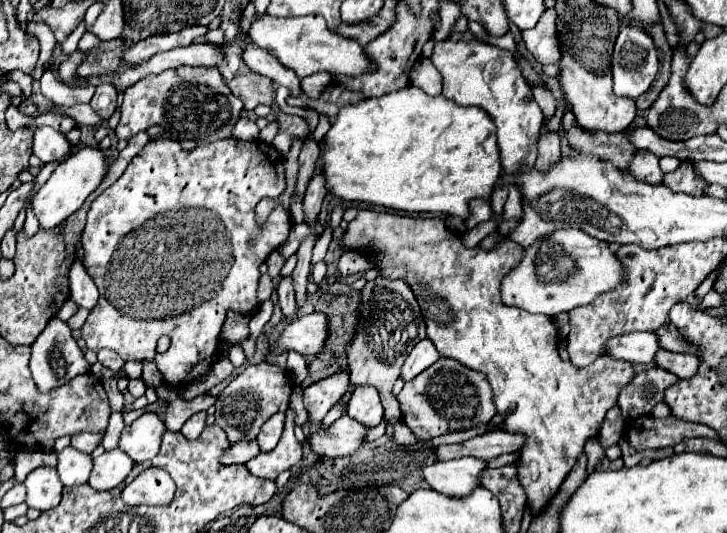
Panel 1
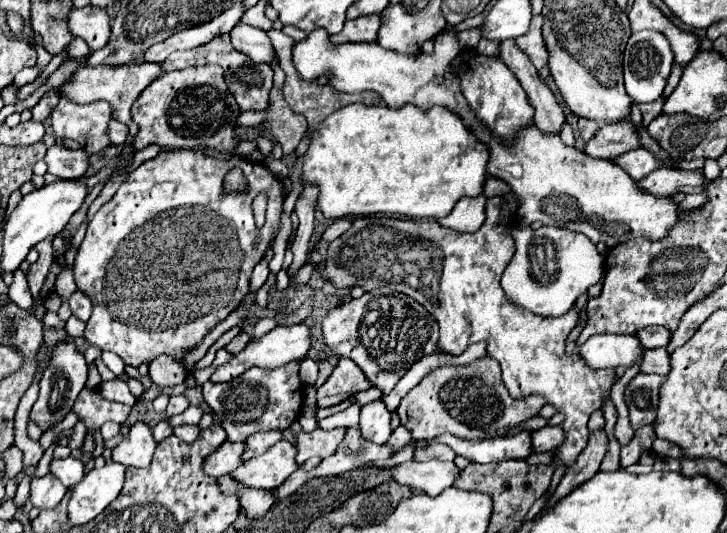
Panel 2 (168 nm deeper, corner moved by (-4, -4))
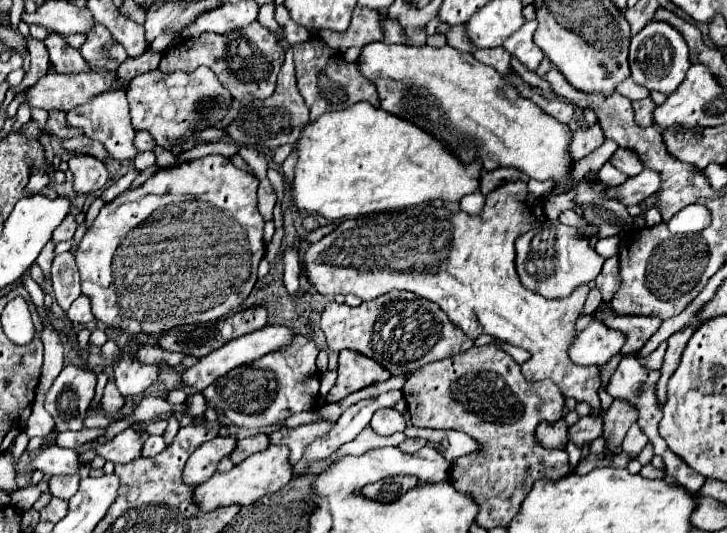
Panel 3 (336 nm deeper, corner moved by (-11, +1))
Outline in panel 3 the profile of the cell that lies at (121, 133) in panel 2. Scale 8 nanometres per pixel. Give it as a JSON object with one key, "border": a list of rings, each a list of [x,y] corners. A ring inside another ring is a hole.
{"border":[[[137,131],[137,135],[135,135],[135,147],[139,147],[139,151],[153,151],[157,147],[157,143],[153,141],[151,133]]]}

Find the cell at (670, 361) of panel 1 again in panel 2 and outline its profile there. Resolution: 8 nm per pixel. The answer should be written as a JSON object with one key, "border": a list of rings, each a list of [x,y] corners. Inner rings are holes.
{"border":[[[666,348],[646,350],[644,360],[640,362],[640,370],[646,374],[668,374],[670,372],[670,354]]]}

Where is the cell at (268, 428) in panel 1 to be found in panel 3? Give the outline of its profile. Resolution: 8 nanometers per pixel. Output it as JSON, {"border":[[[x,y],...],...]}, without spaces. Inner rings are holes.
{"border":[[[259,433],[259,435],[255,435],[255,437],[239,439],[239,441],[237,441],[237,447],[233,449],[233,453],[231,453],[229,457],[231,457],[233,465],[237,465],[237,463],[241,463],[243,459],[247,459],[249,455],[253,455],[253,453],[257,453],[257,451],[263,451],[263,449],[267,449],[267,447],[269,447],[269,445],[267,445],[267,435],[265,435],[265,433]]]}

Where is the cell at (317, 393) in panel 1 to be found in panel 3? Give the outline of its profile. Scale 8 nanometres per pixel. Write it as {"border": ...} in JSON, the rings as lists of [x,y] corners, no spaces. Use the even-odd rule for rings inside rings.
{"border":[[[345,349],[339,353],[339,377],[335,387],[327,393],[327,401],[337,403],[347,395],[367,385],[387,381],[389,377],[391,373],[385,367],[381,367],[375,359],[369,359],[363,353]]]}

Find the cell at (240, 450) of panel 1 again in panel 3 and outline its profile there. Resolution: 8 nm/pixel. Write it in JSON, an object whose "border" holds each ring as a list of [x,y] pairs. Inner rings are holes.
{"border":[[[215,437],[195,449],[195,453],[185,463],[183,483],[195,487],[207,481],[217,471],[217,463],[221,461],[221,457],[229,455],[235,449],[235,443],[235,437]]]}

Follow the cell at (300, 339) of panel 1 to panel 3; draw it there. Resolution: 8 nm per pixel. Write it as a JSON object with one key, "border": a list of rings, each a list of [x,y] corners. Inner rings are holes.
{"border":[[[265,325],[263,329],[259,331],[253,331],[245,337],[237,337],[229,343],[225,343],[223,347],[219,347],[217,351],[211,351],[209,355],[201,357],[193,367],[187,367],[183,373],[181,373],[181,383],[187,385],[187,387],[193,387],[195,391],[203,391],[205,387],[209,387],[219,375],[225,375],[227,371],[239,367],[239,365],[247,365],[271,351],[277,351],[279,347],[285,347],[287,343],[291,343],[293,339],[293,331],[287,329],[287,327],[279,327],[279,325]]]}

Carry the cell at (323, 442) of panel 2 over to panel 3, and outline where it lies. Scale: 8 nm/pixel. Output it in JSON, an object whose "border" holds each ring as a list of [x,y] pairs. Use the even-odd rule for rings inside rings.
{"border":[[[315,421],[315,423],[307,423],[307,425],[299,425],[295,429],[287,429],[281,427],[277,431],[273,431],[269,435],[269,445],[287,445],[291,455],[289,461],[297,463],[305,451],[305,447],[309,443],[313,443],[315,439],[323,437],[325,433],[329,433],[333,427],[331,421]]]}

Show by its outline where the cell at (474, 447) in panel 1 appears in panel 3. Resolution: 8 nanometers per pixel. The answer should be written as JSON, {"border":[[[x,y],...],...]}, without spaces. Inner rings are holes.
{"border":[[[581,417],[575,425],[569,427],[569,441],[575,445],[585,445],[601,437],[603,433],[603,417]]]}

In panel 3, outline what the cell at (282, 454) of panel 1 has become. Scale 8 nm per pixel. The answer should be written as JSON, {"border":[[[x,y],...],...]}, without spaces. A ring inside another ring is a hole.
{"border":[[[271,445],[261,453],[255,453],[247,457],[243,463],[235,465],[227,473],[215,473],[209,481],[197,485],[193,489],[193,503],[201,507],[203,511],[215,511],[219,507],[229,507],[229,505],[251,505],[257,499],[261,499],[267,493],[279,491],[283,485],[291,481],[291,465],[287,459],[287,447]]]}

